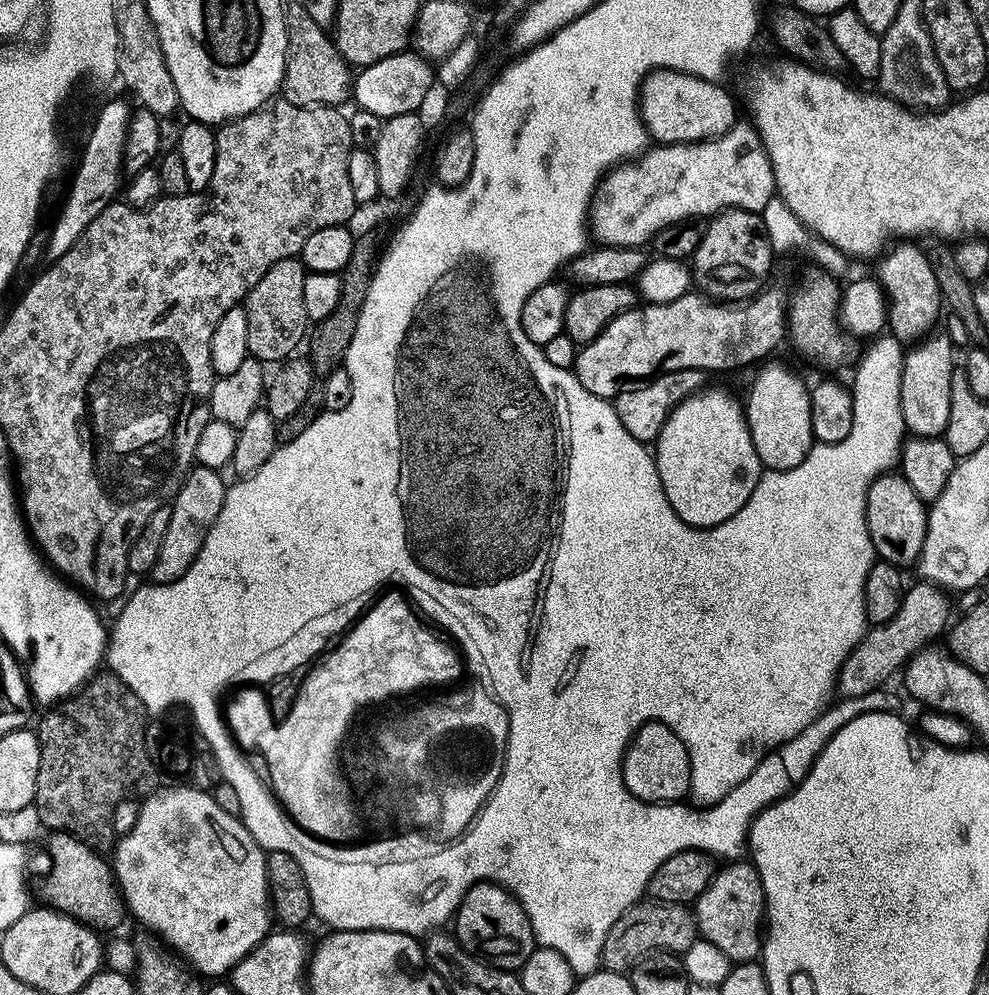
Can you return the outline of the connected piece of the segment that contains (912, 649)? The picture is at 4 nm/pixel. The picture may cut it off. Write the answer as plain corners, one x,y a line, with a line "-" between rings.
927,581
917,583
907,587
898,612
886,623
873,625
845,658
836,683
837,693
841,697
860,697
883,687
896,670
898,672
906,666
914,653
929,645
932,638
945,633
950,624
947,593

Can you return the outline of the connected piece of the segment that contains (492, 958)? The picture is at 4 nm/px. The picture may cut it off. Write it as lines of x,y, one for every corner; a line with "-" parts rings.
475,884
464,895
464,901
454,917
454,935
460,945
477,958
483,958
495,968
520,970
538,947
536,935
523,906
512,893
499,884

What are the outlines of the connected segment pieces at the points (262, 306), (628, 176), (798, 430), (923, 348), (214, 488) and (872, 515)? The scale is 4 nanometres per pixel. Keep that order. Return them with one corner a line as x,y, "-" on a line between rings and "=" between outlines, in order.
298,258
283,260
266,274
248,291
242,301
246,310
246,322
250,326
248,336
248,354
251,359
259,360
265,365
275,365
293,355
296,347
305,343
310,332
310,321
306,314
306,306
302,302
302,286
306,269
=
737,122
726,134
698,144
661,144
647,149
635,162
616,165
600,181
590,209
590,232
610,248
639,248
647,245
666,226
689,218
709,218
734,208
763,213
776,192
776,179
764,143
748,122
=
773,362
763,365
754,378
748,398
744,400
745,416
751,430
761,465
769,471
793,469
805,460
815,443
810,419
811,389
792,371
=
941,334
937,340
925,338
907,349
902,370
902,418
905,429
912,436
943,437
950,422
950,386
952,369
952,349
954,344
947,335
=
193,467
180,488
172,497
170,505
170,524
163,535
158,556
149,571
151,581
156,584
169,584
177,581
190,568
197,557
198,550
202,550
202,542
206,542
206,534
214,526
218,514
222,510
222,502
226,491
226,483
215,468
=
885,474
872,483
866,498
866,522
876,555
881,561
897,566
917,563
926,542
928,508
925,501
914,494
914,486
906,482
903,474

